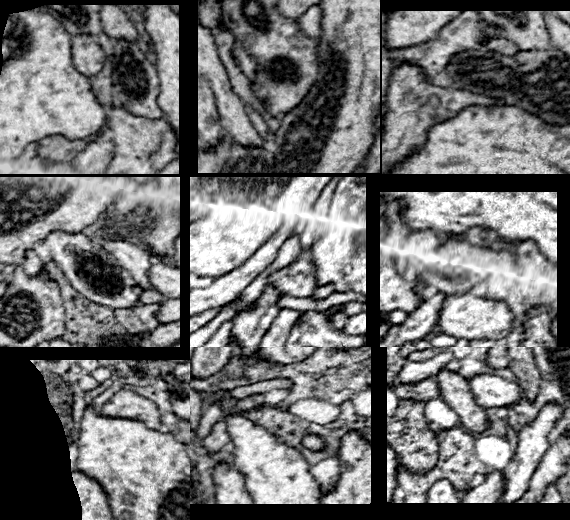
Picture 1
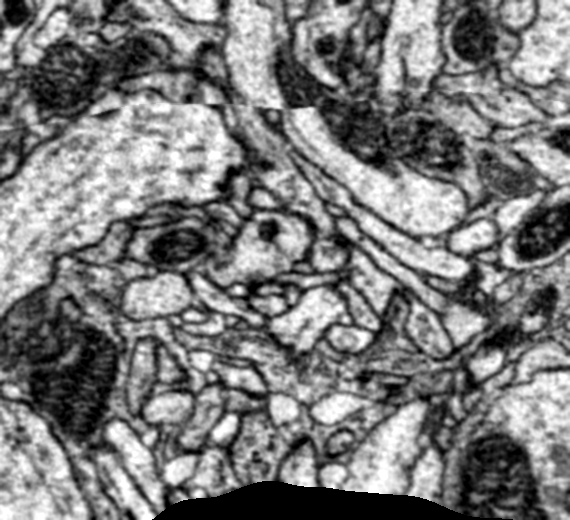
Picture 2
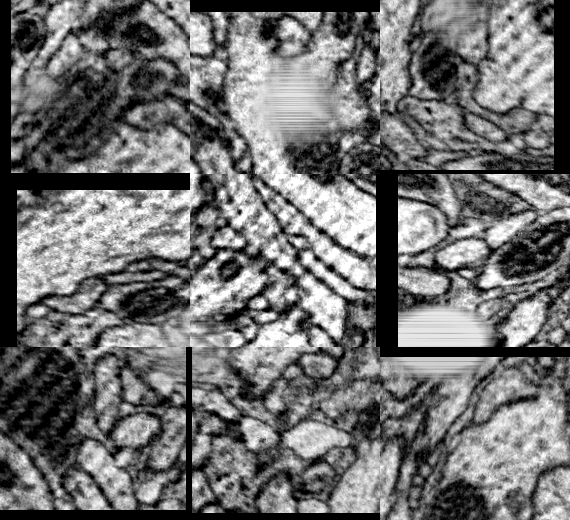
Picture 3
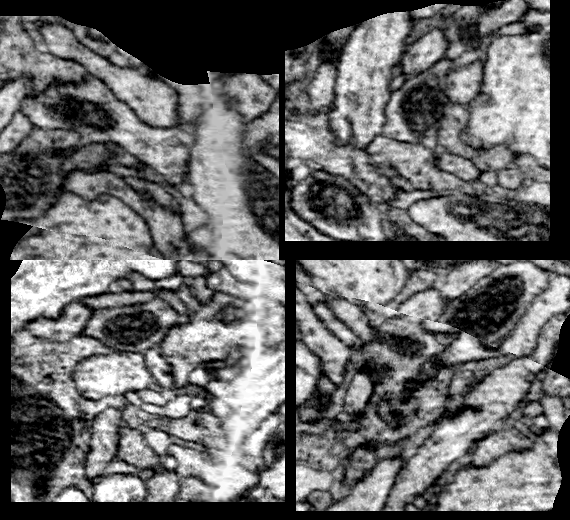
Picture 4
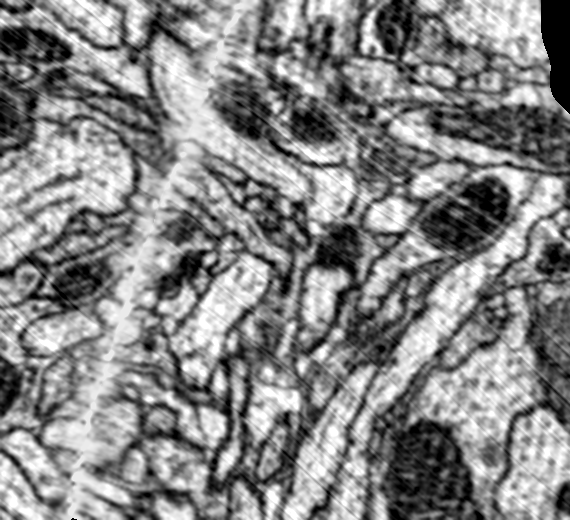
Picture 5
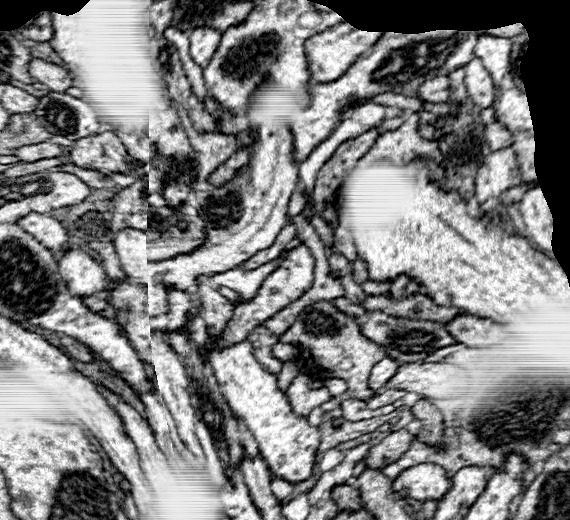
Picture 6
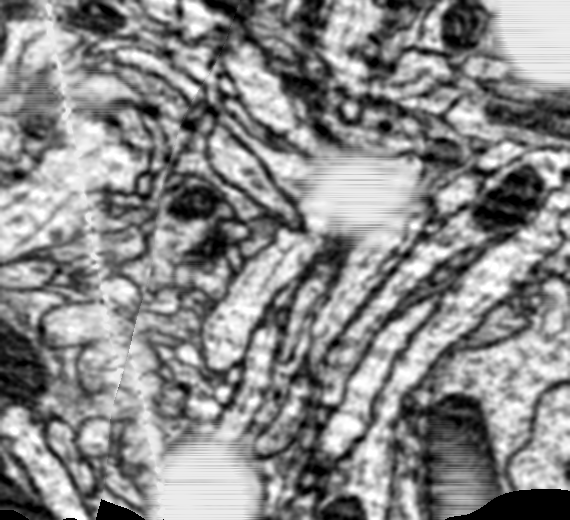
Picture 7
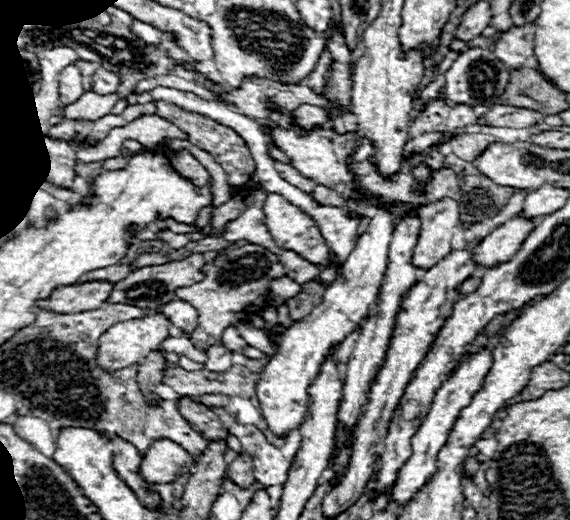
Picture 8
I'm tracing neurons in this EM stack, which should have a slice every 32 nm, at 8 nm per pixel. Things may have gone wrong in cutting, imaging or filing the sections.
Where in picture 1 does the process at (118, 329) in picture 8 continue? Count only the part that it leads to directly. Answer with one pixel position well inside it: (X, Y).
(465, 317)

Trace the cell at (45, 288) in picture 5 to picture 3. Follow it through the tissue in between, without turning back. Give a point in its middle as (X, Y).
(153, 302)

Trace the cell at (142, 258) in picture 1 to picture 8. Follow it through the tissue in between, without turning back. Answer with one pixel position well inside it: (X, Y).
(539, 203)

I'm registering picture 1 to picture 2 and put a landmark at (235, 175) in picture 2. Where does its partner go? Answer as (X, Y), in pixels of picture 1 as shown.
(404, 197)

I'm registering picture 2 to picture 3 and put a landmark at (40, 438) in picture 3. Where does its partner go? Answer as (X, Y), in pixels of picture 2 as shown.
(65, 409)

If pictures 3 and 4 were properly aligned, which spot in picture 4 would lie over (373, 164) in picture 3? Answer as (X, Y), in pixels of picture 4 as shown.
(332, 194)

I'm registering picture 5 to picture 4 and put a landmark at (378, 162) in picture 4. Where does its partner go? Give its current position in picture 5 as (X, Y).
(358, 82)

